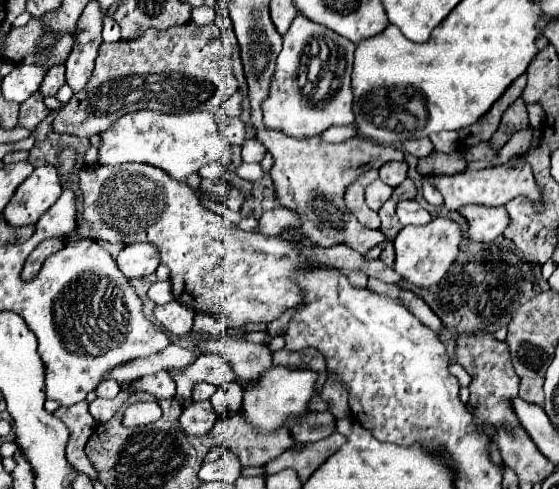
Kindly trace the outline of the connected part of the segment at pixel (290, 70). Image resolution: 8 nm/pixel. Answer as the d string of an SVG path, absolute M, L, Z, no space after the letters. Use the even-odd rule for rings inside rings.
M296 16L290 30L284 34L284 48L278 54L276 60L276 70L274 70L274 78L272 78L272 88L268 90L268 96L262 100L262 120L264 126L268 130L282 130L284 134L290 134L294 138L308 138L308 136L318 136L320 132L324 132L330 126L348 126L354 122L354 114L352 114L352 90L350 90L350 74L352 74L352 58L354 58L354 50L356 44L346 40L344 36L328 30L326 26L320 26L304 16ZM314 36L328 36L328 40L332 40L340 50L342 56L346 60L346 70L342 76L342 86L340 86L340 94L332 94L330 100L322 106L322 108L314 108L312 104L304 102L300 96L300 88L296 86L294 78L300 66L300 56L304 54L304 46L308 46L312 42Z

